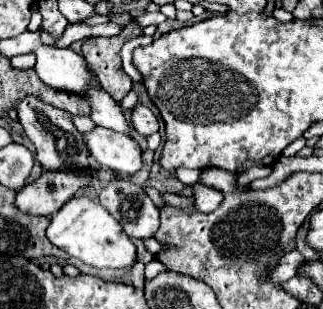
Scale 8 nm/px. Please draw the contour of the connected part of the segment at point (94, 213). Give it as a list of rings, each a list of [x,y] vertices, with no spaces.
[[[73,196],[55,214],[51,214],[47,238],[69,256],[79,258],[89,266],[117,268],[135,264],[135,246],[123,232],[121,224],[97,200],[89,196]]]

